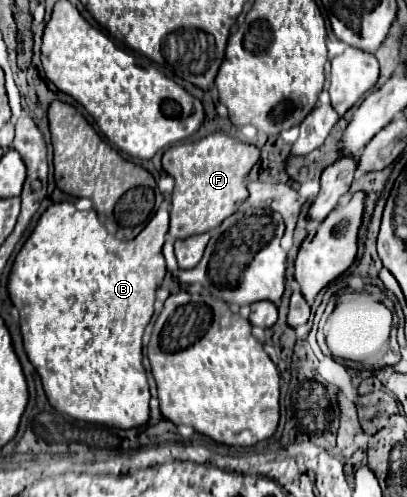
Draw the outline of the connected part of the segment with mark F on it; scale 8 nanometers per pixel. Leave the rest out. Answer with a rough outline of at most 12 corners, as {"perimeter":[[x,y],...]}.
{"perimeter":[[212,133],[164,151],[170,235],[218,227],[248,197],[254,145]]}

